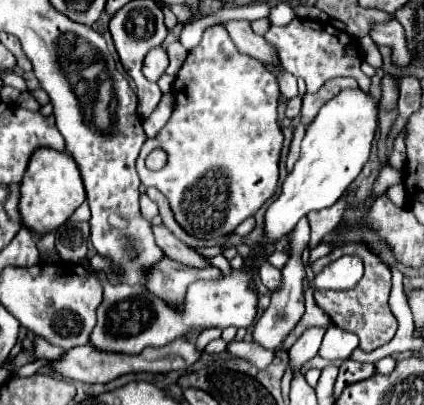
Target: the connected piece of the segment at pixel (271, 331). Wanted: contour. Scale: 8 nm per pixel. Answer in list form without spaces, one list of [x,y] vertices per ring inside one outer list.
[[[306,217],[300,219],[300,223],[294,227],[294,231],[288,237],[290,237],[290,261],[282,269],[282,287],[272,295],[270,307],[256,321],[254,333],[252,333],[252,341],[254,343],[262,345],[264,349],[274,349],[274,351],[282,349],[282,343],[284,343],[286,335],[296,327],[296,323],[304,315],[302,279],[306,277],[306,273],[304,273],[304,265],[302,265],[302,259],[300,257],[302,257],[302,251],[308,247],[308,241],[310,241],[310,225],[308,225],[308,219]]]

